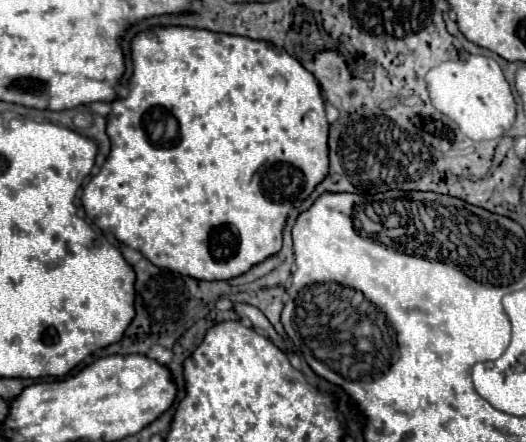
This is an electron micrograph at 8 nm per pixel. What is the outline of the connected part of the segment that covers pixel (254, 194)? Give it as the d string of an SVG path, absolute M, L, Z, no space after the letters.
M152 27L140 31L130 41L130 53L134 65L128 81L130 93L124 99L114 99L112 111L108 113L106 133L110 137L110 155L100 167L100 173L91 176L82 187L80 201L88 219L102 231L112 233L120 243L140 251L156 267L172 269L200 281L222 281L246 273L256 263L280 251L282 229L290 209L296 201L306 199L328 173L328 121L314 75L284 49L276 49L266 41L194 27Z

